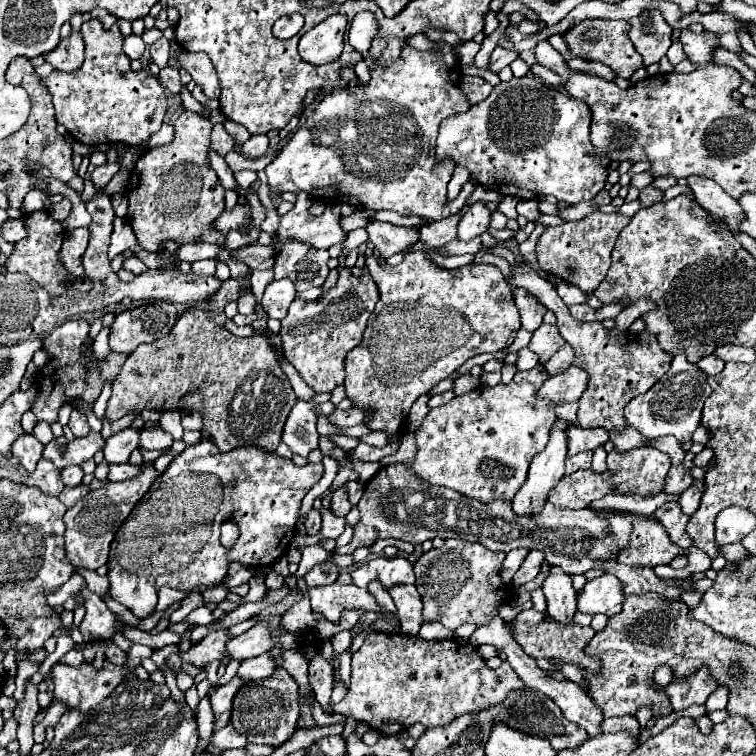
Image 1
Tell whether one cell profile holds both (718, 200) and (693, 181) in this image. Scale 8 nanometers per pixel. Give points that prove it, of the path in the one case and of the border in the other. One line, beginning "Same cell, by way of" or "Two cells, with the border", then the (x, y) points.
Same cell, by way of (703, 196)

